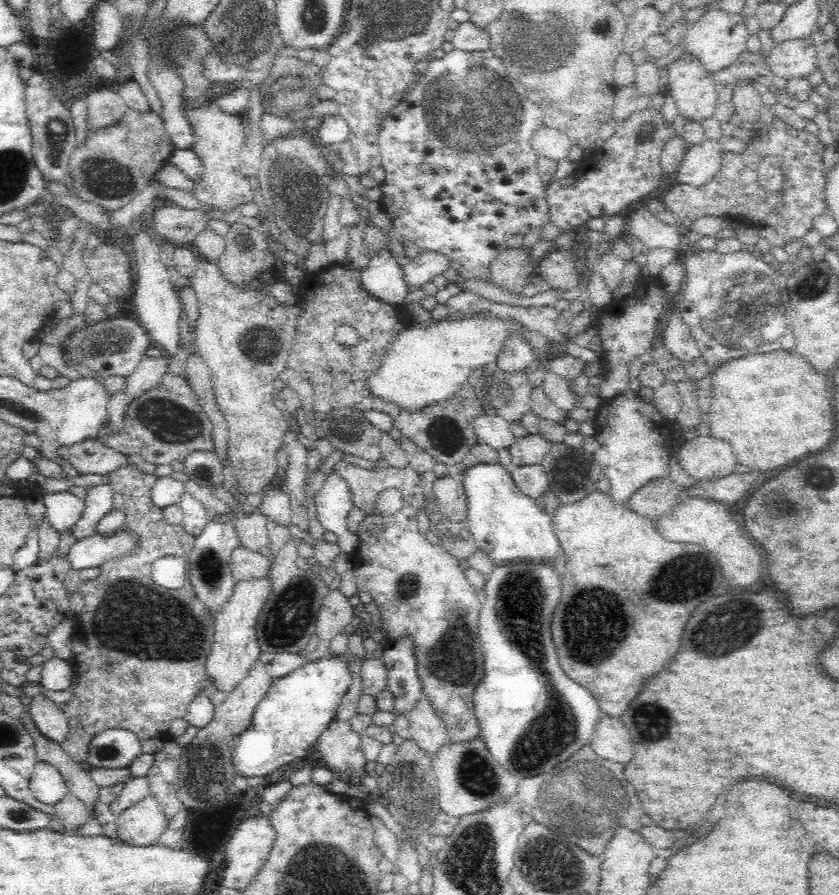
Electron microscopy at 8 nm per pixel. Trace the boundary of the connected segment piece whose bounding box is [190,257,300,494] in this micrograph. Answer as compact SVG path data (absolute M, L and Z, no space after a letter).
M200 257L197 268L190 278L193 283L192 289L200 303L200 317L196 327L192 329L194 349L208 366L212 390L230 429L228 447L230 447L230 459L234 468L224 468L224 479L227 480L224 486L228 489L234 483L231 480L234 477L234 480L237 480L236 484L244 488L246 493L258 494L276 478L279 468L276 454L283 450L283 438L288 430L284 413L273 404L277 397L273 381L287 367L300 312L296 307L286 309L278 307L270 294L256 297L254 293L235 287L225 280L224 276L220 276L216 262L208 263Z

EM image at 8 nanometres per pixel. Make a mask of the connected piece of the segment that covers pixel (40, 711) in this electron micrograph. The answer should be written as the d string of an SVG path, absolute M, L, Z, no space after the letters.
M40 688L40 692L30 696L30 704L27 706L43 734L57 742L64 738L64 734L68 732L66 715L59 704L48 698L44 688Z

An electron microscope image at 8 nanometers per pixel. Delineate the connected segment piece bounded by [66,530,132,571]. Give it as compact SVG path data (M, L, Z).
M122 530L110 537L95 533L92 538L84 538L72 544L66 560L72 570L80 571L97 567L104 560L128 552L129 548L132 548L131 538Z

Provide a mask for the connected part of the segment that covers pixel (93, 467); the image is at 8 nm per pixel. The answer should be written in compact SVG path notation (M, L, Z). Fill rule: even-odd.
M84 440L82 444L74 444L69 448L69 462L79 475L104 474L128 464L125 454L110 446L102 446L94 440Z

